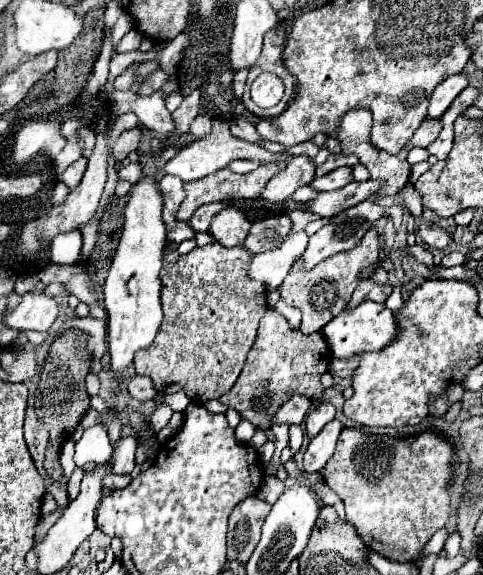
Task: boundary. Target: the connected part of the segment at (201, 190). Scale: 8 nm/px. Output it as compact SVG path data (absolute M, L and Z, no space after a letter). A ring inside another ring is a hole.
M274 163L274 165L260 165L258 169L246 173L246 175L238 175L238 173L232 173L230 169L220 169L218 173L212 173L204 179L198 179L198 181L190 181L190 183L184 183L184 189L186 189L186 197L176 213L176 221L184 221L188 223L194 209L198 209L200 205L204 203L214 203L214 201L228 201L228 199L252 199L252 197L260 197L262 189L266 187L266 183L276 175L280 173L282 169L286 167L286 163Z

